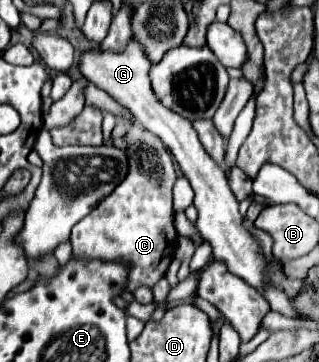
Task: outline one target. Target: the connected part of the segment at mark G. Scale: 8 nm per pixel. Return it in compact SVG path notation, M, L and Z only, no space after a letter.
M131 38L127 42L127 48L123 52L107 52L101 48L91 48L91 50L81 52L81 58L79 58L79 72L83 74L83 78L93 82L97 88L105 90L119 104L127 106L131 110L131 114L135 116L135 120L139 120L139 124L147 132L161 138L163 144L169 148L169 152L173 154L173 160L179 164L183 176L189 180L189 184L195 192L193 204L199 212L197 230L211 244L213 258L223 262L231 274L243 278L255 290L263 292L265 286L275 286L275 288L283 290L289 300L293 300L303 290L303 280L287 278L283 274L283 262L267 260L263 256L257 238L249 232L249 228L243 228L243 216L239 214L239 204L227 184L227 178L225 178L221 166L217 166L209 158L209 154L203 150L191 122L187 118L175 114L173 110L167 110L155 98L155 94L149 86L149 78L147 78L149 68L151 68L151 62L149 62L147 54L143 52L143 48L139 46L139 42L135 42L135 38Z

